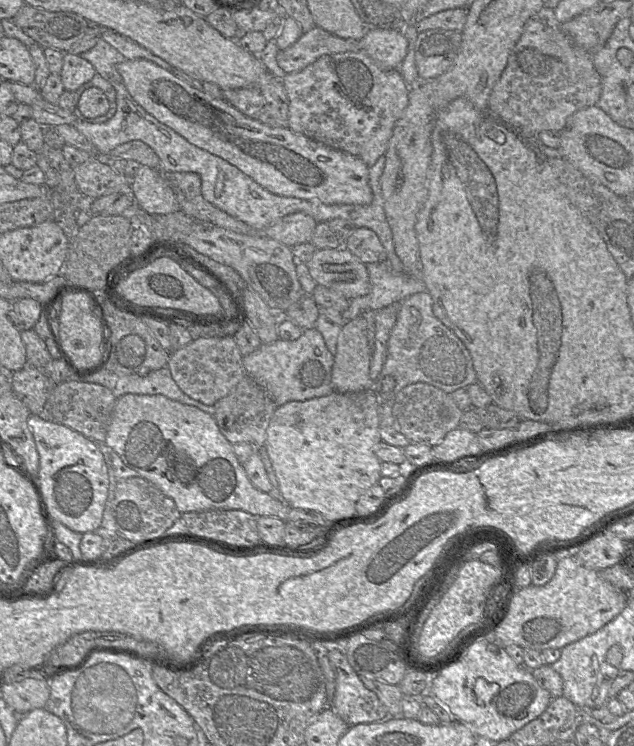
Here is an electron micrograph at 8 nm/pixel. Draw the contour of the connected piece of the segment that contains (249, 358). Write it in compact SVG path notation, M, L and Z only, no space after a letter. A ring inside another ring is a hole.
M316 328L303 330L302 335L293 341L279 338L270 344L262 344L256 351L242 358L246 375L265 389L277 407L290 401L309 400L333 392L333 363L334 356Z

